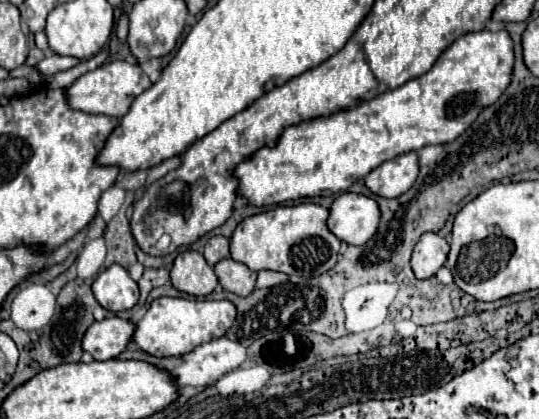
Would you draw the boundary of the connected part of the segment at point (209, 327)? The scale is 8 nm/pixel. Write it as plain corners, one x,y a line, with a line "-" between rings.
157,298
147,308
145,316
135,324
133,342
147,354
157,358
183,356
193,348
221,338
235,322
235,306
229,300
187,300
187,298

